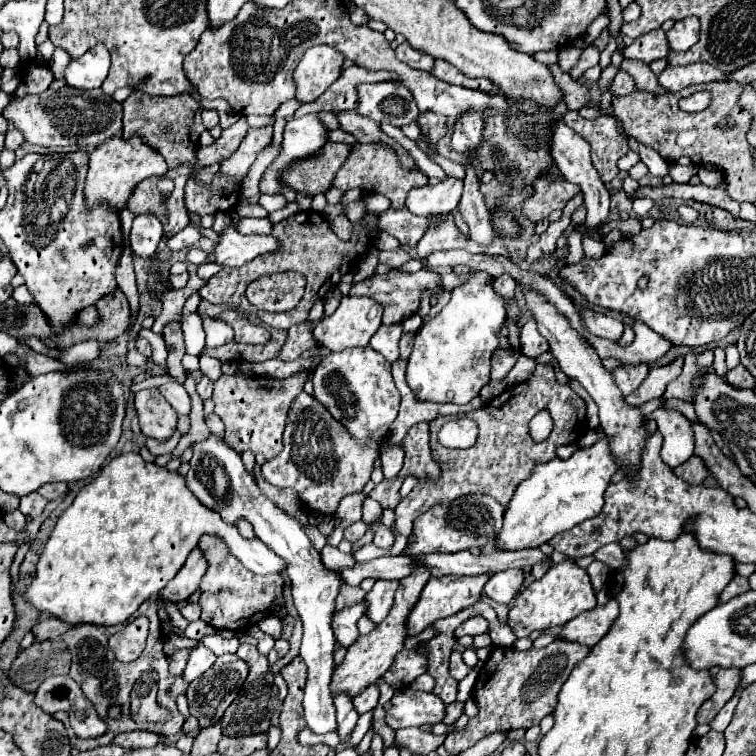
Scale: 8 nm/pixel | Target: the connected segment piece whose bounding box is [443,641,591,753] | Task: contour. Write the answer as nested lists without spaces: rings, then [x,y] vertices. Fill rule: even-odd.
[[[555,641],[543,649],[527,651],[519,651],[513,647],[495,647],[491,657],[483,665],[473,689],[473,699],[479,713],[477,717],[469,719],[461,731],[449,733],[445,737],[445,749],[451,753],[461,753],[489,733],[519,727],[529,729],[533,725],[539,725],[545,715],[551,715],[555,711],[559,689],[567,681],[575,663],[585,659],[589,651],[591,647],[571,641]]]

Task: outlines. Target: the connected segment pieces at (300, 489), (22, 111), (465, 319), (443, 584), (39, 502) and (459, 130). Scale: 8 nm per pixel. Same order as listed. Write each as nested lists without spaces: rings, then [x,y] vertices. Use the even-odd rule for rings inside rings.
[[[299,393],[293,399],[291,409],[287,413],[285,431],[283,431],[283,451],[277,457],[267,459],[261,469],[263,469],[263,477],[269,483],[273,483],[277,487],[291,487],[291,489],[295,489],[299,493],[299,499],[311,511],[319,511],[323,515],[333,515],[337,505],[339,505],[339,501],[345,495],[363,491],[365,483],[371,477],[371,471],[375,469],[375,459],[377,457],[379,457],[379,443],[377,441],[369,441],[365,445],[357,443],[339,421],[335,421],[335,419],[331,421],[329,411],[313,395]]]
[[[65,85],[61,91],[47,89],[47,93],[41,93],[39,97],[19,99],[13,95],[7,109],[3,111],[3,117],[15,123],[15,127],[23,133],[25,141],[51,149],[67,145],[91,149],[105,143],[111,137],[121,137],[121,115],[121,105],[113,97],[107,97],[101,89],[85,91],[69,85]]]
[[[475,271],[465,283],[451,291],[451,301],[415,335],[413,353],[407,361],[407,385],[419,401],[433,403],[457,403],[465,405],[479,395],[481,387],[489,381],[491,355],[499,343],[499,331],[505,321],[505,303],[491,287],[491,275]]]
[[[445,575],[445,577],[431,577],[427,585],[423,587],[423,593],[419,595],[419,601],[411,609],[407,617],[407,637],[415,637],[427,627],[431,627],[437,619],[443,619],[447,615],[455,615],[457,611],[473,605],[479,601],[479,595],[483,591],[483,585],[487,583],[487,575],[477,575],[477,577],[455,577],[455,575]]]
[[[33,492],[21,499],[19,511],[23,511],[23,515],[27,515],[27,517],[37,517],[45,509],[45,505],[47,505],[47,499],[43,499],[38,492]]]
[[[469,109],[457,119],[451,145],[457,153],[467,155],[469,161],[473,161],[473,155],[469,155],[469,149],[475,149],[479,145],[481,135],[483,135],[483,119],[479,117],[479,111]]]

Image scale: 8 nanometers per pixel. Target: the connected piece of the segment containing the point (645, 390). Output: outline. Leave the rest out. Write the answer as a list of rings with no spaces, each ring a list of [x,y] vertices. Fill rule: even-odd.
[[[677,357],[671,365],[651,369],[647,381],[635,393],[627,395],[625,403],[631,407],[641,407],[643,403],[647,403],[651,399],[659,399],[665,393],[667,385],[681,375],[681,367],[683,367],[683,357]]]

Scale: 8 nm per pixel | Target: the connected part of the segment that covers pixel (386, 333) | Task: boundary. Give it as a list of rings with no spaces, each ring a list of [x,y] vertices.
[[[381,325],[377,333],[371,337],[371,347],[381,353],[389,363],[393,363],[399,357],[399,337],[403,329],[401,325]]]

